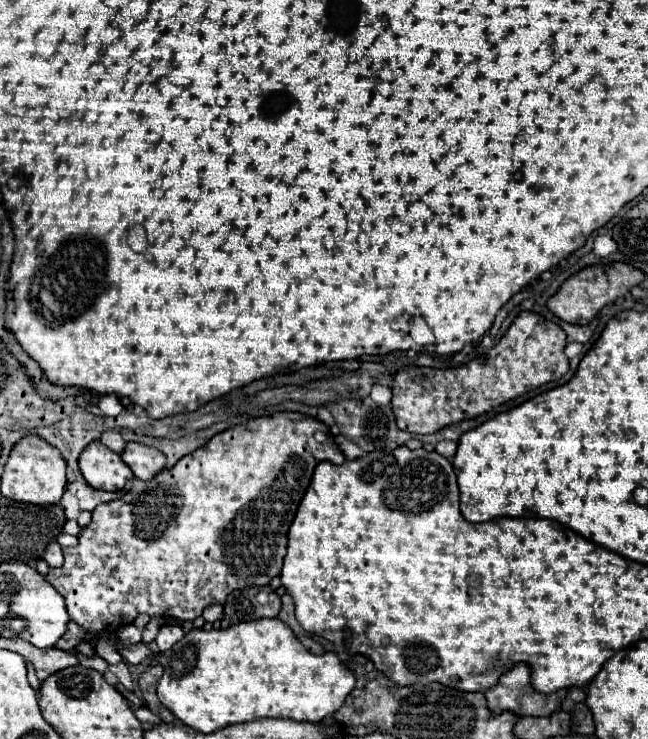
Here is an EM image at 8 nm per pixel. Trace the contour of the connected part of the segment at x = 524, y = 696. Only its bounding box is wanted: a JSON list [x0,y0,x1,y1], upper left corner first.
[485,663,567,717]

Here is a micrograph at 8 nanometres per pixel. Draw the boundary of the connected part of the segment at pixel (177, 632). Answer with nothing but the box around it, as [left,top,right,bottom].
[155,625,183,651]

